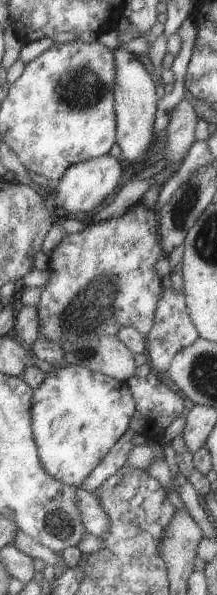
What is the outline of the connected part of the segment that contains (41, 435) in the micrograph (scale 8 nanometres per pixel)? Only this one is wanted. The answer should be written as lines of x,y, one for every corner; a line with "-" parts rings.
67,365
44,373
44,381
32,389
30,408
32,437
41,466
49,476
63,484
79,487
82,480
103,460
117,439
128,430
134,411
134,400
126,381
94,373
87,367

